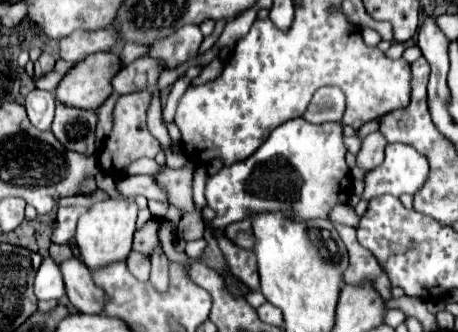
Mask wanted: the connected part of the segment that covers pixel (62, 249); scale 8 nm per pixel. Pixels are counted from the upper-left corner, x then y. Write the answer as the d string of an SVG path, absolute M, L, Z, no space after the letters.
M52 244L52 246L50 246L50 256L56 258L56 262L64 262L64 260L68 260L72 254L74 254L74 252L72 252L72 248L70 248L68 244Z

